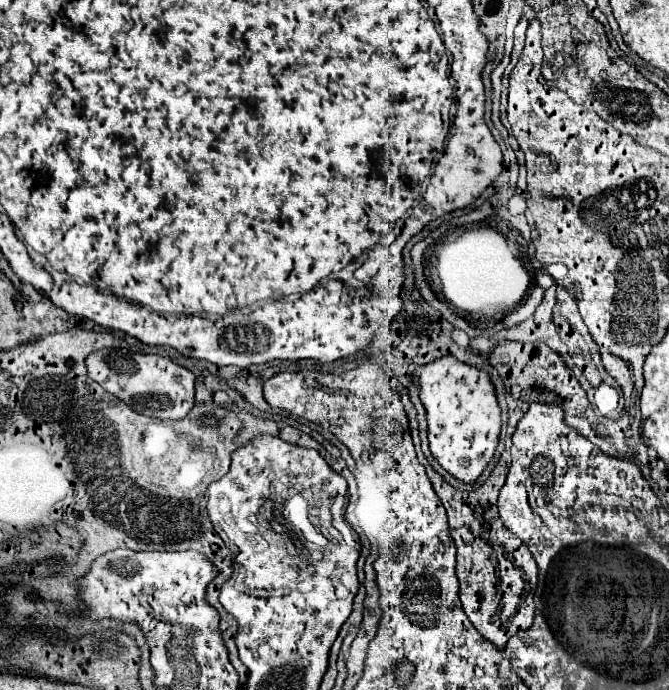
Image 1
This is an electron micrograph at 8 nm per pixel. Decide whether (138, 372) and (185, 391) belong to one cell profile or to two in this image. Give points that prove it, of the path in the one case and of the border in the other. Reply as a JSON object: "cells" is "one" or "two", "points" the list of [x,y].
{"cells":"one","points":[[162,379]]}

